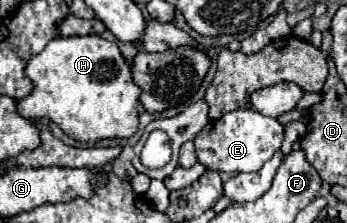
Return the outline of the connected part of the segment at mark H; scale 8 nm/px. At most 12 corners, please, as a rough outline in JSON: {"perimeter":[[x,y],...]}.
{"perimeter":[[54,38],[22,116],[78,142],[130,138],[142,90],[114,42]]}

